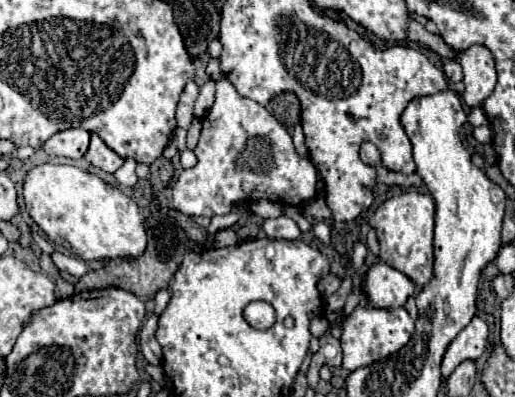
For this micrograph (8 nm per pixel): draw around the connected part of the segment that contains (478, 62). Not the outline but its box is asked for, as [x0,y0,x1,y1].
[457,45,497,107]

